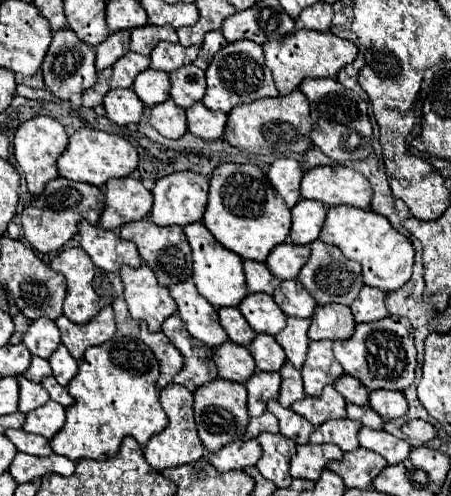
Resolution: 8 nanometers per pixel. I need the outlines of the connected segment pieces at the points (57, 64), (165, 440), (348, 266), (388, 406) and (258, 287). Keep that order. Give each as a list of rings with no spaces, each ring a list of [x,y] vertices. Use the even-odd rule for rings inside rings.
[[[72,29],[56,31],[52,37],[52,43],[50,43],[50,49],[44,57],[44,63],[42,63],[42,75],[44,75],[46,87],[62,101],[68,101],[70,95],[74,95],[74,93],[84,93],[98,79],[98,73],[94,67],[94,57],[96,57],[94,47],[80,41]]]
[[[170,383],[160,391],[160,401],[162,401],[162,407],[164,407],[170,423],[162,433],[154,435],[144,447],[144,457],[150,463],[150,467],[156,469],[156,471],[162,471],[162,469],[168,469],[168,467],[178,467],[178,465],[192,463],[192,461],[200,459],[204,455],[204,447],[198,439],[196,423],[194,423],[194,411],[192,411],[194,395],[186,387]]]
[[[320,239],[312,243],[312,253],[310,259],[306,261],[306,265],[302,267],[298,281],[302,287],[308,289],[308,293],[314,297],[314,301],[318,305],[326,305],[326,303],[342,303],[342,305],[350,305],[360,289],[362,289],[362,275],[360,275],[360,265],[346,259],[338,247],[326,245]]]
[[[370,391],[370,407],[384,419],[398,419],[408,411],[408,403],[400,391]]]
[[[244,261],[244,273],[246,273],[246,283],[250,293],[268,293],[272,295],[274,289],[280,285],[280,279],[274,277],[264,263],[258,261]]]

